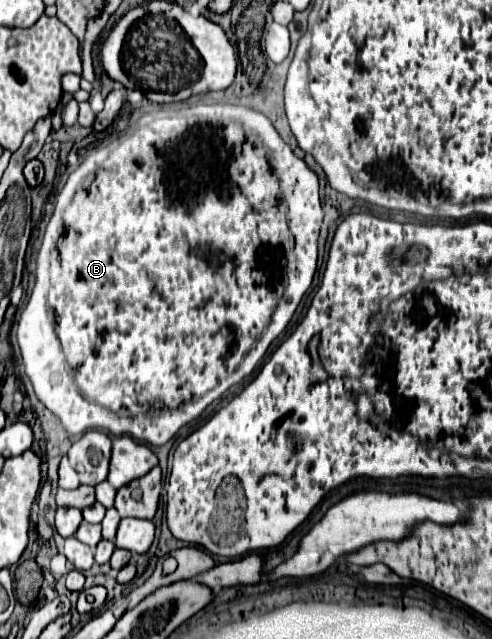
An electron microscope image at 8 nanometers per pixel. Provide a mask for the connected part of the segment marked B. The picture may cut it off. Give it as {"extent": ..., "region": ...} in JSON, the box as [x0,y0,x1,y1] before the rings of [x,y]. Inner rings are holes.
{"extent":[18,103,324,445],"region":[[[216,103],[216,105],[198,105],[194,109],[188,109],[188,111],[180,111],[180,115],[174,115],[174,117],[164,117],[164,119],[156,119],[148,125],[142,125],[134,131],[134,135],[130,135],[126,141],[122,141],[106,159],[104,163],[94,171],[94,173],[88,173],[86,179],[78,185],[78,189],[74,191],[70,203],[64,207],[64,211],[58,215],[52,215],[52,219],[48,221],[46,225],[46,233],[44,233],[44,245],[40,247],[40,253],[38,253],[38,267],[36,267],[36,283],[34,283],[34,289],[32,289],[32,295],[30,295],[30,301],[26,305],[26,309],[22,311],[20,315],[20,321],[18,321],[18,345],[20,345],[20,351],[22,351],[22,361],[24,361],[24,367],[26,367],[26,375],[34,387],[34,393],[38,397],[40,403],[44,403],[44,407],[62,423],[62,427],[74,437],[74,443],[82,437],[82,433],[90,431],[90,429],[100,429],[100,431],[108,431],[112,435],[130,435],[132,439],[138,439],[138,441],[146,441],[150,445],[164,445],[166,441],[170,441],[174,437],[174,433],[186,425],[188,421],[200,417],[200,413],[212,403],[223,396],[223,394],[233,385],[244,381],[261,363],[265,356],[272,341],[274,341],[288,325],[288,321],[292,319],[300,299],[302,299],[304,293],[308,291],[308,287],[312,285],[312,279],[314,279],[314,273],[316,273],[316,265],[318,265],[318,237],[320,237],[320,227],[322,227],[322,219],[324,219],[324,211],[322,211],[322,205],[320,205],[320,197],[318,197],[318,175],[306,165],[304,159],[296,157],[292,153],[292,149],[282,141],[282,137],[278,135],[278,131],[274,129],[274,125],[270,123],[270,119],[266,119],[262,113],[250,109],[250,107],[242,107],[242,105],[228,105],[228,103]],[[226,109],[248,109],[248,123],[244,121],[242,115],[236,115],[236,113],[230,113]],[[132,325],[140,325],[138,329],[138,335],[130,335],[130,327]]]}

